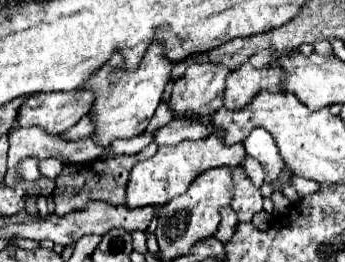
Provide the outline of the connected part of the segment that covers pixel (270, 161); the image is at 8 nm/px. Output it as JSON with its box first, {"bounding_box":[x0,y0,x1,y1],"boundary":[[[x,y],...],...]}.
{"bounding_box":[243,128,283,182],"boundary":[[[255,128],[245,138],[243,146],[245,146],[245,152],[249,156],[259,160],[263,164],[263,168],[267,168],[265,182],[273,182],[283,168],[283,158],[279,156],[279,150],[275,148],[275,140],[271,138],[271,134],[263,128]]]}

